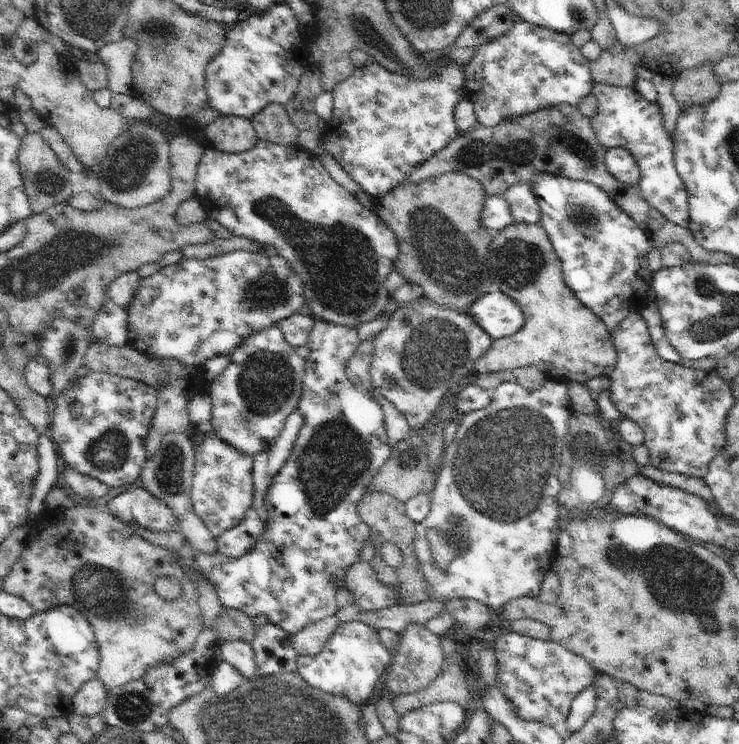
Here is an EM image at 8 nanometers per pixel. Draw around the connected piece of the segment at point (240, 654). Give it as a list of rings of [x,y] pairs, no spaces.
[[[226,640],[220,644],[220,648],[223,660],[234,666],[245,680],[252,680],[260,675],[251,643],[244,640]]]

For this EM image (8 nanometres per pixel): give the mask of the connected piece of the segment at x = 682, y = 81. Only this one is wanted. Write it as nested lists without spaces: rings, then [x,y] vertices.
[[[702,64],[682,70],[673,80],[672,94],[682,110],[690,106],[710,104],[721,91],[714,64]]]

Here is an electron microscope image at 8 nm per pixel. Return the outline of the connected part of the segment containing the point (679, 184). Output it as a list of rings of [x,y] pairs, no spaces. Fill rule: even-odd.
[[[594,83],[592,94],[598,100],[598,112],[591,119],[592,130],[596,132],[598,142],[610,148],[626,148],[632,152],[640,166],[640,190],[648,204],[658,209],[664,218],[688,228],[690,210],[688,195],[683,180],[674,166],[673,136],[666,132],[659,104],[648,102],[642,94],[630,87],[615,87]]]

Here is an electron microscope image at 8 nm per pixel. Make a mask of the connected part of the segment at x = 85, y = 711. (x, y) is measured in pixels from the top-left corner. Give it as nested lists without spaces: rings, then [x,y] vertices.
[[[97,677],[89,680],[72,699],[73,715],[78,718],[100,715],[104,710],[107,696],[108,692],[104,684]]]

